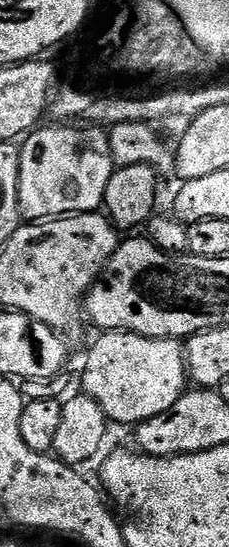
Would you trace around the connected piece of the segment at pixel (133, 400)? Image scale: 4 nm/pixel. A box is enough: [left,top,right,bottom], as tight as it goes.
[83,332,188,426]

